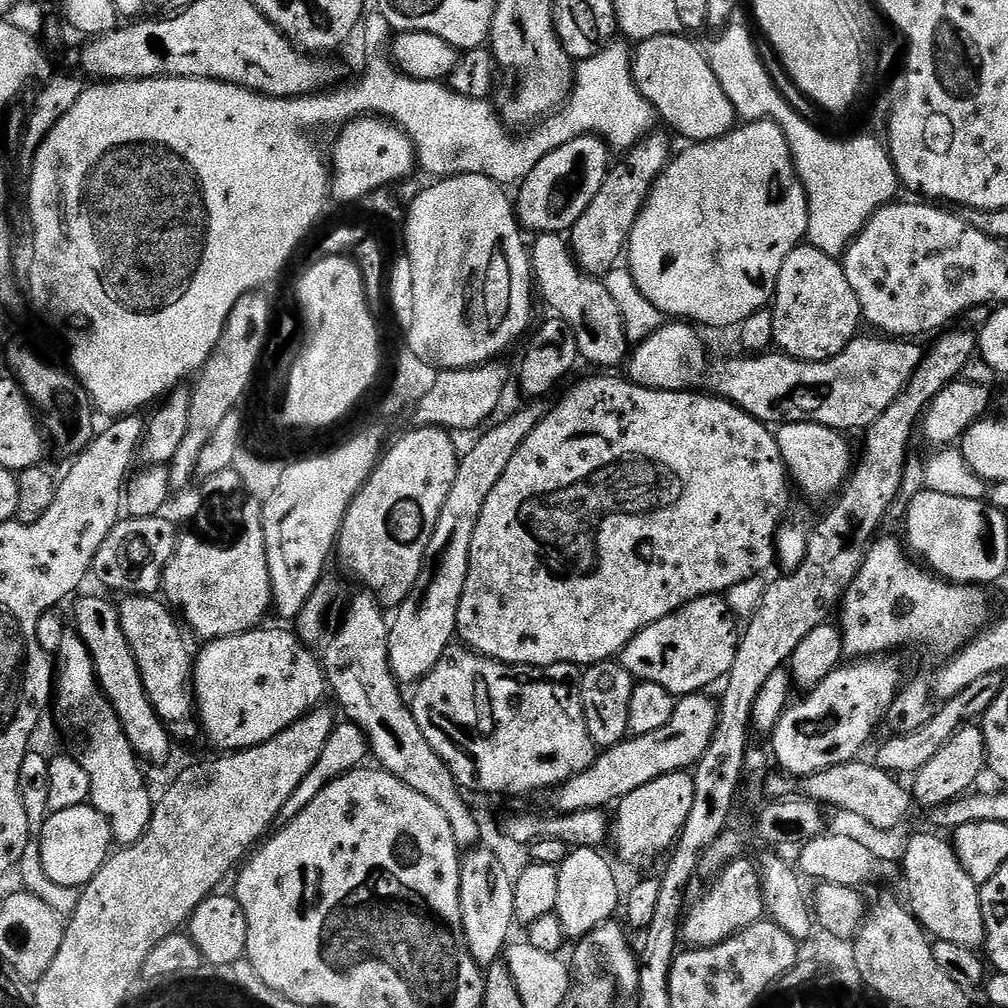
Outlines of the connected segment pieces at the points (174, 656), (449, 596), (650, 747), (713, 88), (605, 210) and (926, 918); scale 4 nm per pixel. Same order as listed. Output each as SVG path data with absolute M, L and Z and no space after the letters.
M125 595L121 599L124 601L119 601L118 604L122 632L126 634L126 642L130 642L130 648L134 650L146 694L158 718L168 727L173 741L192 740L202 732L196 717L194 652L188 649L188 644L180 633L181 625L173 609L163 599L158 599L160 598L155 595Z
M543 403L529 404L532 404L529 408L518 409L501 424L493 423L487 429L489 432L465 456L463 453L454 478L454 486L450 486L450 494L446 494L446 502L438 514L438 526L424 555L424 568L418 574L410 594L395 609L396 617L391 617L390 620L390 666L401 685L419 684L423 676L434 670L438 658L442 658L444 651L453 643L460 595L466 586L468 555L474 530L478 526L478 518L482 514L482 506L486 506L490 490L498 486L498 478L502 478L506 466L510 466L510 458L514 458L522 442L526 442L526 438L536 429L546 411L545 405L540 405Z
M693 694L690 696L679 697L676 701L676 709L666 726L662 726L658 731L641 736L632 736L620 741L619 744L613 744L611 748L601 751L596 757L596 761L574 778L570 778L559 788L555 789L557 813L577 812L587 808L607 809L607 804L615 805L617 802L630 795L638 786L646 786L646 782L654 782L654 778L662 778L671 772L682 772L695 769L696 763L706 754L706 750L712 741L712 735L716 729L716 714L718 704L715 699L712 700L708 694Z
M662 34L654 38L646 38L635 45L632 52L632 77L646 102L661 121L669 124L667 127L673 133L681 132L688 142L703 142L722 138L737 127L738 117L730 98L726 98L726 90L722 90L720 78L714 74L712 61L696 44L687 40L684 34Z
M649 131L640 143L625 151L621 164L613 163L609 167L608 176L602 182L602 190L598 190L594 202L590 202L590 210L586 210L582 218L578 218L571 230L572 255L575 256L580 269L588 276L604 278L617 267L619 260L616 259L625 255L628 235L632 233L634 222L640 217L640 211L648 201L652 185L664 173L673 148L668 141L669 133L656 131Z
M940 836L914 837L904 852L902 880L903 876L908 883L910 911L929 937L974 949L985 943L980 888L960 865L955 847L949 841L947 844Z

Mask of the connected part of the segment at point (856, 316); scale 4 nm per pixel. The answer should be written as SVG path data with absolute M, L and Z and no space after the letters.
M801 244L786 256L776 283L771 314L773 343L785 355L800 361L826 361L836 357L857 337L858 326L862 324L861 306L843 265L809 244Z

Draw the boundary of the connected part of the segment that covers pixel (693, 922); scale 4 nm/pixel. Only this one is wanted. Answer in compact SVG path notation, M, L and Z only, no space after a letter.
M748 858L735 860L728 864L711 881L708 893L697 902L696 905L687 909L680 925L681 941L689 949L714 947L726 940L745 931L754 923L765 919L764 895L760 885L760 869Z

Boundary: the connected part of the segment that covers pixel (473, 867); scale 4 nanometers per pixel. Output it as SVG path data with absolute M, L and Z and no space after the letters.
M477 847L463 857L460 865L460 905L469 954L472 955L475 964L487 970L492 963L505 955L505 949L510 944L508 935L512 932L516 911L513 877L511 875L508 877L503 862L490 849L484 847Z

